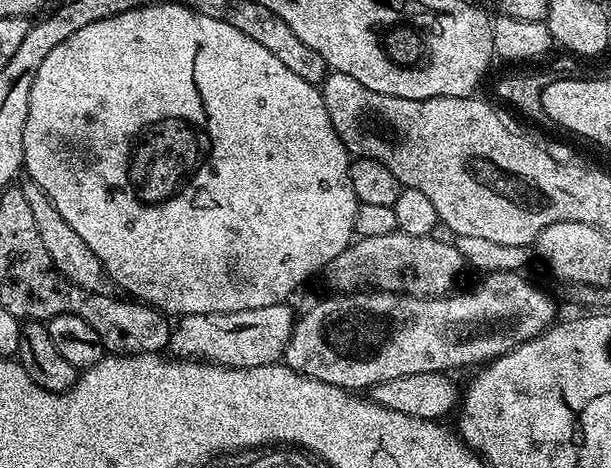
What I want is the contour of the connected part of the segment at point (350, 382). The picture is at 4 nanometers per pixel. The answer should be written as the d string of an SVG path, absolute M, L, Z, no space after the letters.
M489 271L473 285L469 291L457 290L447 295L433 295L421 297L419 295L397 295L391 291L377 291L375 289L353 289L347 293L332 293L329 299L316 303L304 316L295 320L292 336L284 350L283 362L290 369L302 373L306 377L314 377L318 381L326 381L330 385L338 385L349 389L370 389L374 384L382 381L394 381L394 377L410 377L410 373L430 373L431 371L451 372L451 367L468 367L471 363L483 365L506 352L512 351L518 345L538 337L546 328L551 327L556 315L556 303L536 283L527 279L527 274L518 271Z

